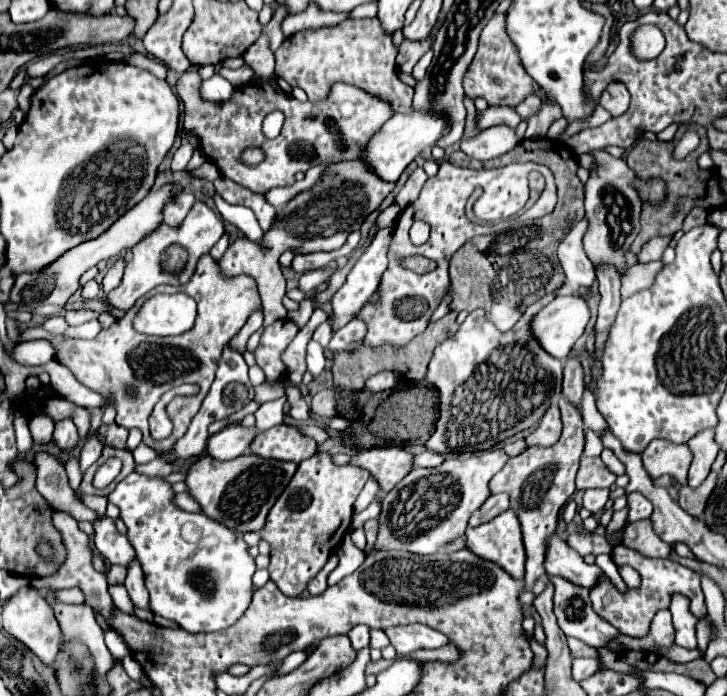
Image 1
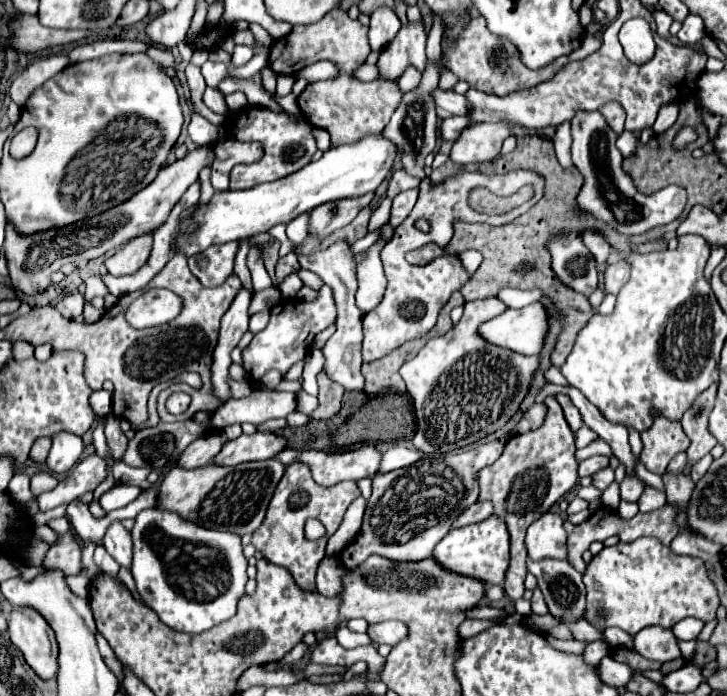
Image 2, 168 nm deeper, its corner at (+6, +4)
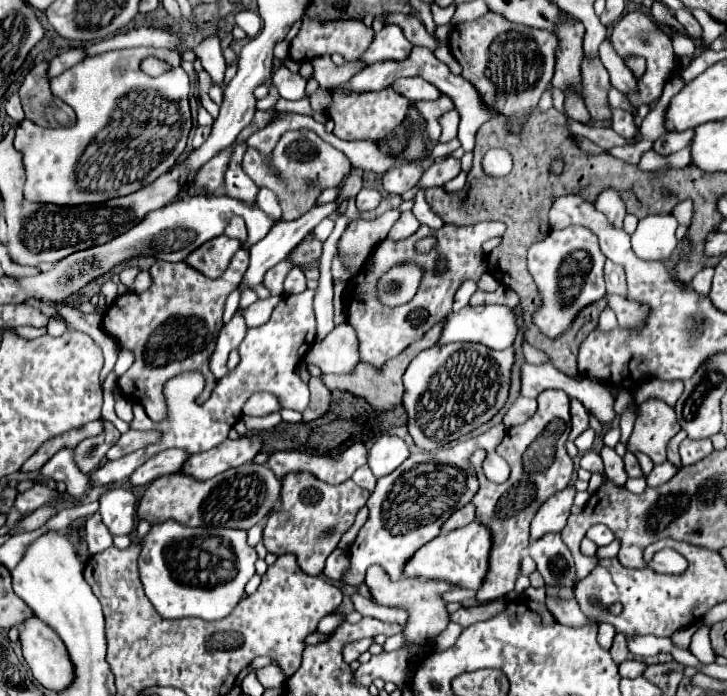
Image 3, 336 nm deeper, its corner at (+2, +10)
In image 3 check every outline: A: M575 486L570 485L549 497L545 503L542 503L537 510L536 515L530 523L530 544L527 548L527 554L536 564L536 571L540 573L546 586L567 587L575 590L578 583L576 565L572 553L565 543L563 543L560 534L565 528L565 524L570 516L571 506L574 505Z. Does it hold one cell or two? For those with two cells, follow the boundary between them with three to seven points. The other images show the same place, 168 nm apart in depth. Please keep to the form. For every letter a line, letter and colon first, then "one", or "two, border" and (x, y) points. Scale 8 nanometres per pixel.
A: two, border (560, 533), (549, 532), (539, 539), (530, 542)

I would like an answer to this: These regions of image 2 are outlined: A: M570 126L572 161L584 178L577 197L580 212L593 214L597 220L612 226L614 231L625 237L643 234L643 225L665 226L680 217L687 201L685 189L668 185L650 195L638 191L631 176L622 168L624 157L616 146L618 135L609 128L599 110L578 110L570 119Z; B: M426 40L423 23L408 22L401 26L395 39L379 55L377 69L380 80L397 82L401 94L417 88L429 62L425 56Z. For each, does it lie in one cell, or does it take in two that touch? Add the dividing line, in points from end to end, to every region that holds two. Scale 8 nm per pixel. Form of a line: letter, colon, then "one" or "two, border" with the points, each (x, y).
A: one
B: two, border (421, 72), (414, 66), (410, 66), (397, 81)

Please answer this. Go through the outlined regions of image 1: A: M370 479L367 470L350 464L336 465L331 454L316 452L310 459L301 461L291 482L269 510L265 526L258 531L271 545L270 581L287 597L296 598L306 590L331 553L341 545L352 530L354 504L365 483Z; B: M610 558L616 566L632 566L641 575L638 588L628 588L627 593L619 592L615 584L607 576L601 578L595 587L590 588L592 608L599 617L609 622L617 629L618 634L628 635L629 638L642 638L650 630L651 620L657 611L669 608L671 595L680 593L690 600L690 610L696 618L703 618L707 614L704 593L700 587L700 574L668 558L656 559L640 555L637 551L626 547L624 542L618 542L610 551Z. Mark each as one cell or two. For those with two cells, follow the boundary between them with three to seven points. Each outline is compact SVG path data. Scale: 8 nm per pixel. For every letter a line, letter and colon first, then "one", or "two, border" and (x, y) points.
A: one
B: one

